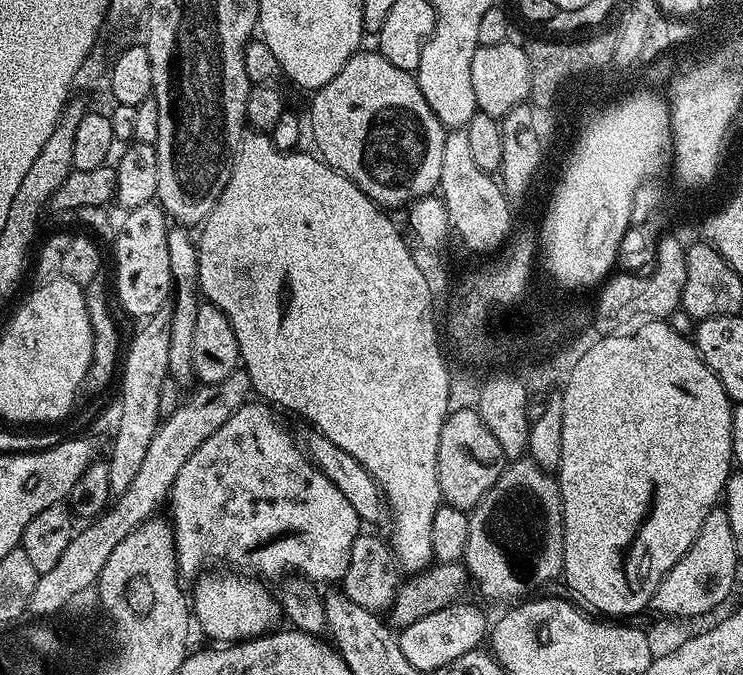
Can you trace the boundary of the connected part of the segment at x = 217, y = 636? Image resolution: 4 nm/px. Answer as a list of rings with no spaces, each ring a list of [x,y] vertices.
[[[236,570],[224,571],[228,572],[209,571],[201,575],[195,581],[196,593],[191,593],[190,596],[190,608],[194,613],[195,623],[196,620],[200,623],[201,630],[212,639],[209,641],[252,640],[256,636],[267,636],[269,632],[279,629],[282,613],[279,599],[274,595],[273,589],[271,592],[268,589],[271,587],[263,579],[253,578]]]

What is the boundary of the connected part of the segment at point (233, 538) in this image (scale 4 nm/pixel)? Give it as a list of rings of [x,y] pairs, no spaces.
[[[246,402],[234,414],[230,414],[230,418],[226,418],[226,422],[222,422],[222,426],[218,426],[218,430],[214,430],[214,434],[210,434],[210,438],[206,438],[206,442],[202,442],[202,446],[198,446],[198,450],[194,450],[194,454],[190,454],[186,466],[182,466],[182,470],[178,470],[178,478],[174,478],[174,486],[168,493],[167,503],[172,504],[170,523],[176,539],[176,567],[180,569],[181,577],[199,577],[205,571],[204,563],[207,560],[225,560],[228,563],[225,565],[235,566],[240,570],[251,570],[257,577],[268,582],[272,582],[275,576],[283,577],[284,568],[289,568],[287,570],[289,573],[299,574],[304,579],[313,582],[343,581],[346,566],[350,566],[350,546],[354,546],[354,538],[361,535],[362,521],[358,518],[354,506],[350,506],[346,494],[342,494],[342,490],[338,490],[338,486],[334,486],[334,482],[330,482],[328,475],[321,472],[308,459],[305,449],[301,445],[299,448],[295,438],[280,425],[279,418],[275,416],[277,413],[267,403],[252,403]]]

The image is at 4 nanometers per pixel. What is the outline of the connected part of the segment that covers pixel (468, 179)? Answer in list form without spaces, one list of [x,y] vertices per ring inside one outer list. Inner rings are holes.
[[[452,130],[445,135],[438,192],[448,211],[449,225],[454,229],[455,235],[456,232],[460,235],[461,242],[470,251],[492,254],[504,248],[514,228],[513,205],[504,195],[503,187],[474,163],[474,149],[470,146],[467,131]]]

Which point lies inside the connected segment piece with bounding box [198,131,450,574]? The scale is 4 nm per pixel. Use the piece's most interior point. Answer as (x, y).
(333, 320)

